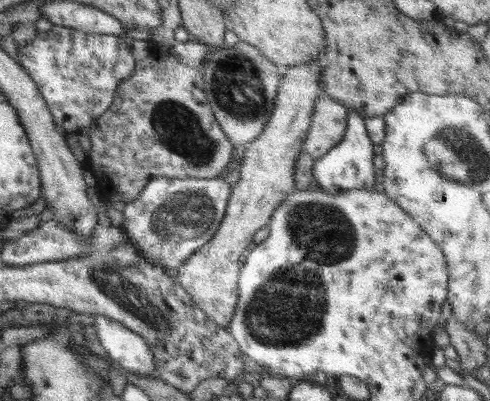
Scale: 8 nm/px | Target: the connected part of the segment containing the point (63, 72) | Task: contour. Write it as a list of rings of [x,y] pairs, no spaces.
[[[54,25],[53,28],[51,28],[51,31],[49,31],[49,34],[47,34],[47,38],[39,40],[39,38],[35,37],[33,41],[27,42],[26,45],[18,46],[17,54],[19,55],[19,62],[21,62],[20,65],[22,66],[22,69],[29,74],[33,79],[33,82],[37,85],[41,96],[45,99],[45,102],[53,116],[53,120],[59,129],[61,131],[85,131],[95,118],[101,116],[101,114],[109,108],[109,105],[113,102],[115,91],[119,84],[121,84],[127,76],[131,76],[131,72],[133,72],[133,68],[136,66],[136,60],[133,58],[131,50],[132,47],[130,41],[122,39],[120,35],[86,33],[77,30],[76,28]]]

